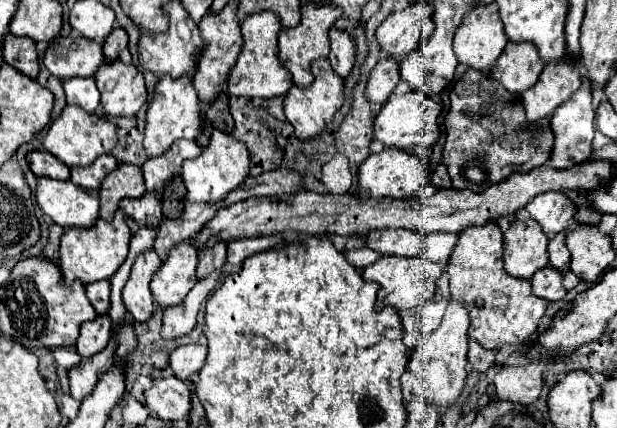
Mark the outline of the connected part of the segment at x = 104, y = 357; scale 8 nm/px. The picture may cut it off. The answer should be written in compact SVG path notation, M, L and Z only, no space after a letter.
M112 331L110 345L106 345L106 349L102 349L102 353L96 353L96 357L90 357L90 361L82 359L80 365L76 365L68 371L70 395L76 401L82 401L84 397L88 397L88 393L94 389L100 373L110 367L112 357L116 353L116 343L118 343L118 339L114 339L114 331Z

